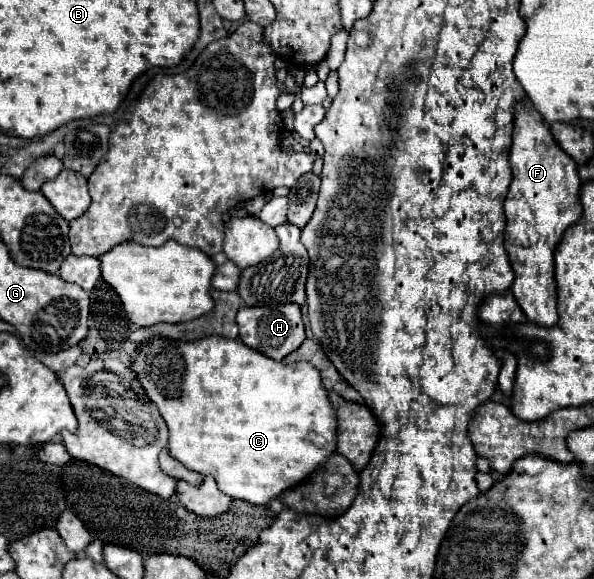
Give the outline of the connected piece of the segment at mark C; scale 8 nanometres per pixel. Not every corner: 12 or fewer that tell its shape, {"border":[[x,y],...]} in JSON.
{"border":[[239,339],[133,353],[167,449],[269,503],[335,451],[319,371]]}

